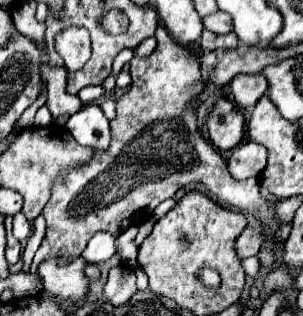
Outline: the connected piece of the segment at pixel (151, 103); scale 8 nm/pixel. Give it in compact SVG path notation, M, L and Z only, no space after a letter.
M158 26L158 30L156 30L156 40L158 40L158 48L154 50L154 54L150 58L144 58L144 60L134 58L132 60L132 72L130 72L132 84L116 100L116 118L110 122L110 132L112 132L110 146L106 150L94 150L90 164L62 170L56 176L56 180L52 182L52 196L42 210L42 216L46 218L46 236L32 260L32 268L30 268L32 276L38 276L38 266L48 258L56 258L56 256L62 260L78 258L82 254L82 250L86 248L88 240L96 232L110 232L110 234L118 236L120 232L128 230L130 226L142 224L144 218L152 216L154 208L160 202L172 198L186 184L200 182L206 186L206 190L210 194L218 196L218 200L222 200L230 206L236 206L244 212L258 210L262 218L270 218L270 212L266 208L268 202L260 196L258 182L254 178L248 178L242 182L234 180L230 176L220 152L202 138L202 134L196 126L196 110L190 110L188 106L206 88L206 82L202 80L202 74L200 74L200 64L188 52L188 48L176 44L162 26Z

